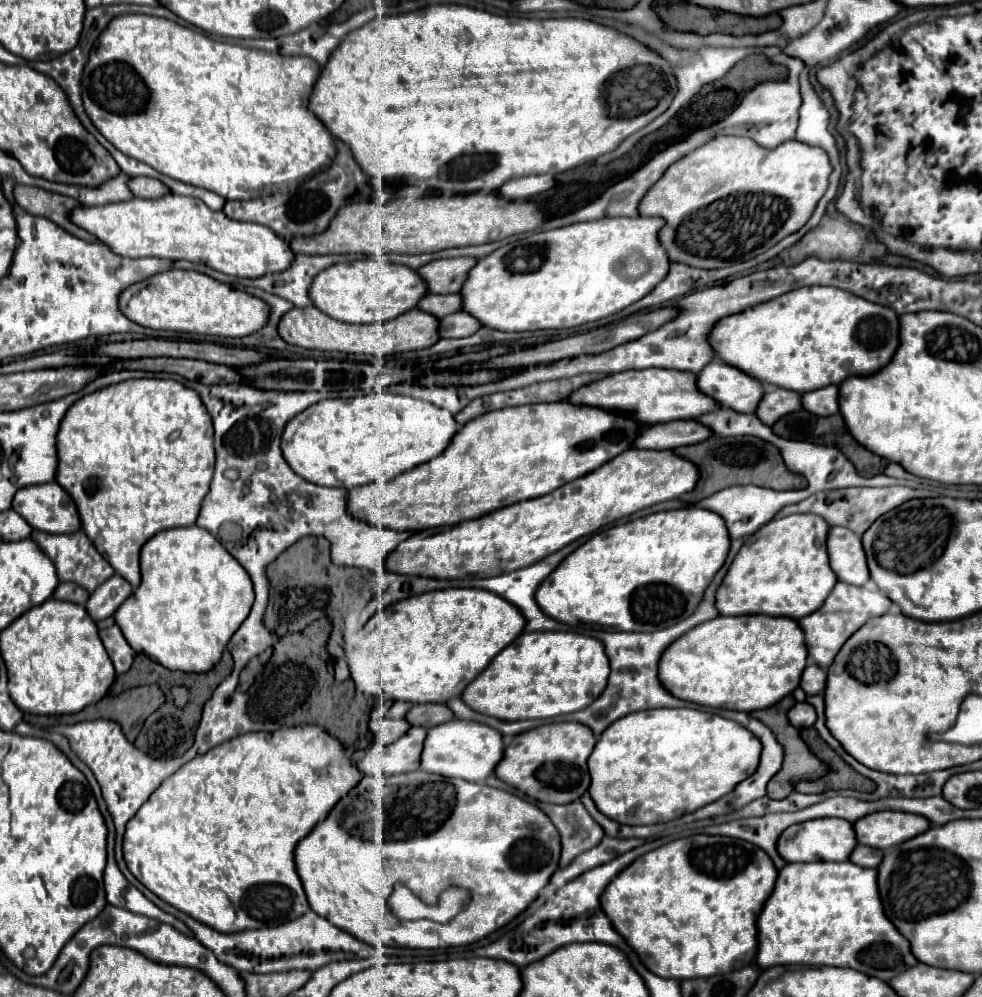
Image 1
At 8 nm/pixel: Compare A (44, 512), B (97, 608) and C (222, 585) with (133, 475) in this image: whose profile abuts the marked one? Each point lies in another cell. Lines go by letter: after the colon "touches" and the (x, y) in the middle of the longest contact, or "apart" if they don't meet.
A: touches (72, 500)
B: touches (125, 579)
C: touches (146, 542)

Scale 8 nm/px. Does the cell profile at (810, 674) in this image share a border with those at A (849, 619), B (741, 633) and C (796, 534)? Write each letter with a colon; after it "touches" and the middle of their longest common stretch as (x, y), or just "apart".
A: touches (820, 666)
B: touches (801, 674)
C: apart

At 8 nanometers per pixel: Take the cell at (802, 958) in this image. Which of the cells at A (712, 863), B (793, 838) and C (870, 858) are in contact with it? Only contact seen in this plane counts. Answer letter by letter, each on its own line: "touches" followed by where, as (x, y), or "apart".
A: touches (760, 913)
B: touches (817, 860)
C: touches (860, 866)

